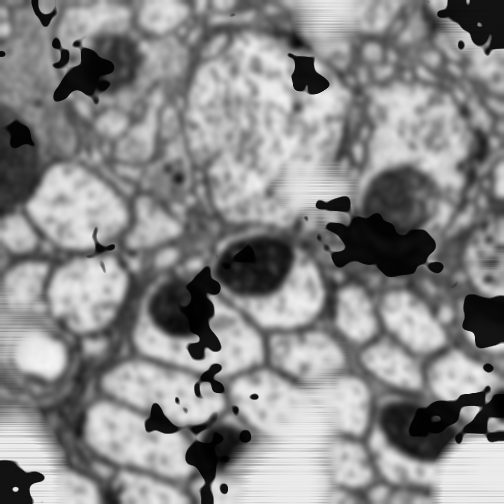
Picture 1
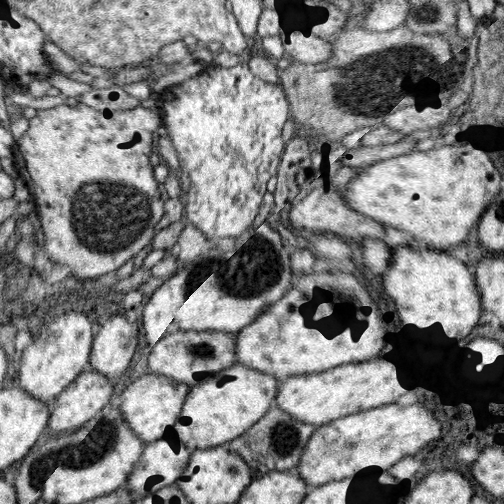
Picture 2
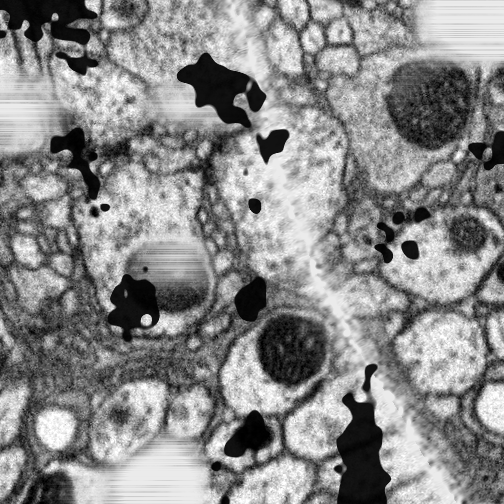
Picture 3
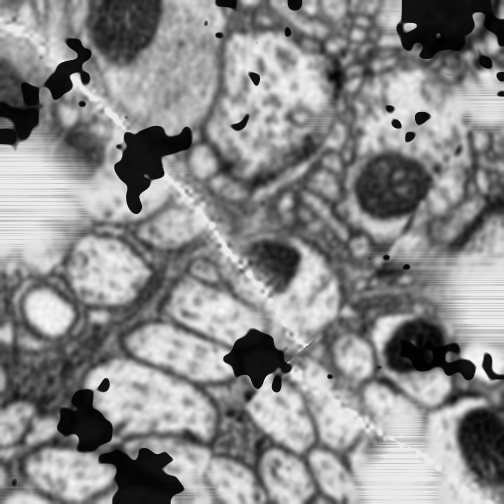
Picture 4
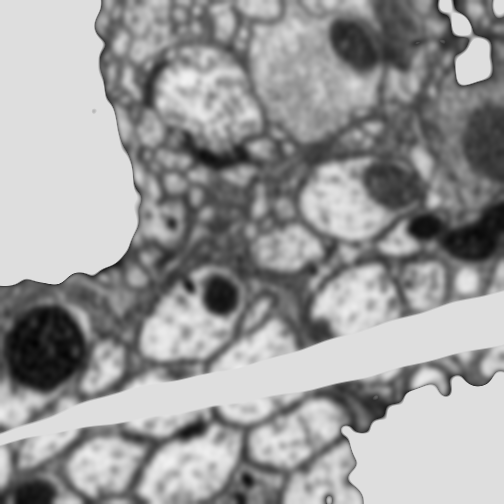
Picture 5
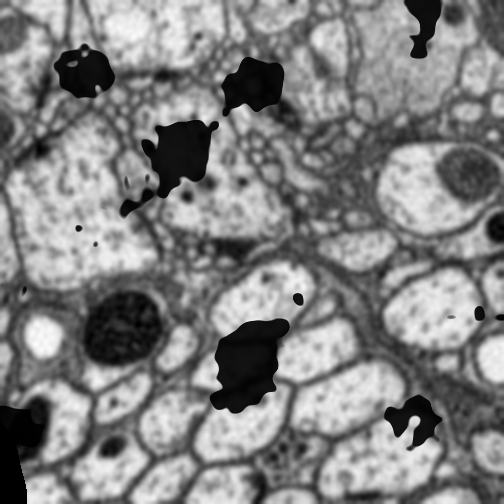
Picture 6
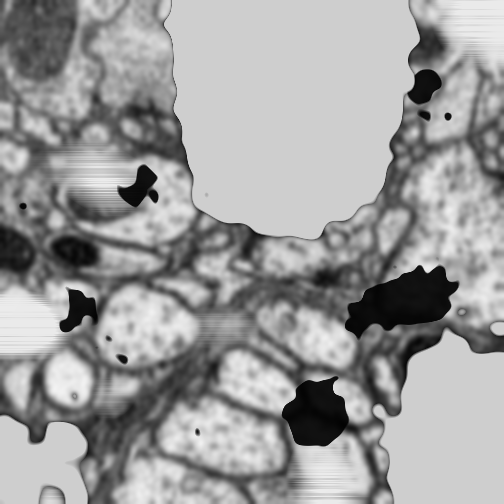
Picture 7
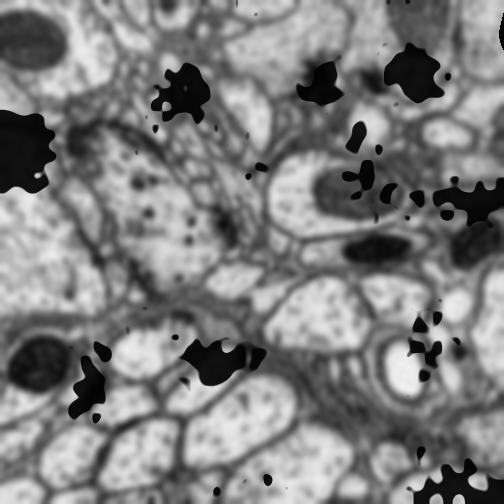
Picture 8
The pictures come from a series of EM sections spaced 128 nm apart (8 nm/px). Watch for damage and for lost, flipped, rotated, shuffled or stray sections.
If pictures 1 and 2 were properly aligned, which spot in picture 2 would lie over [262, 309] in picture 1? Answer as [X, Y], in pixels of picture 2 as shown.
[243, 301]

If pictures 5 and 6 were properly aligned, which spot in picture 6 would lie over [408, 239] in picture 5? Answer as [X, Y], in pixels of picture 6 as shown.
[496, 231]

